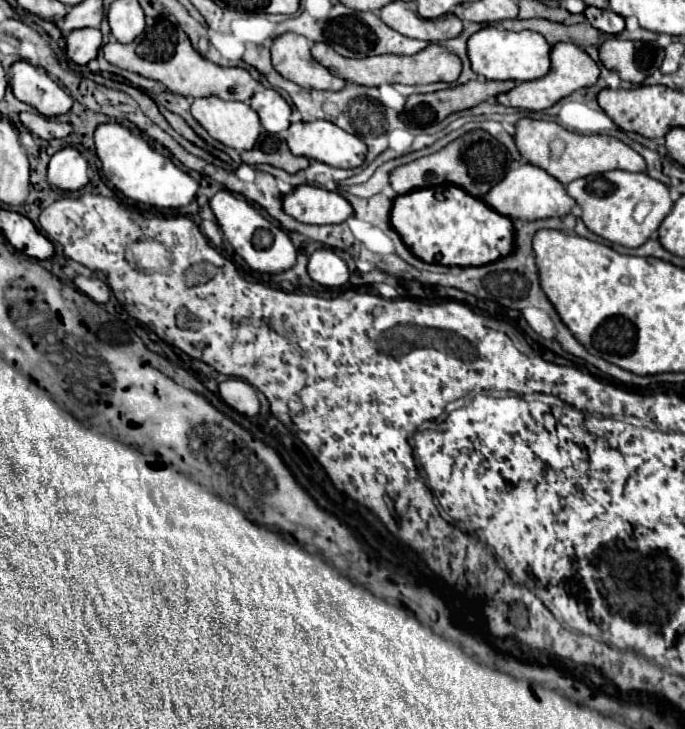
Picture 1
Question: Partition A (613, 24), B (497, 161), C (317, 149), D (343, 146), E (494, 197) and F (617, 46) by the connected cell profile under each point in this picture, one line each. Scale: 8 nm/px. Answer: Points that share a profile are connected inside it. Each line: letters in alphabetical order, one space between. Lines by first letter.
A
B
C D
E
F

